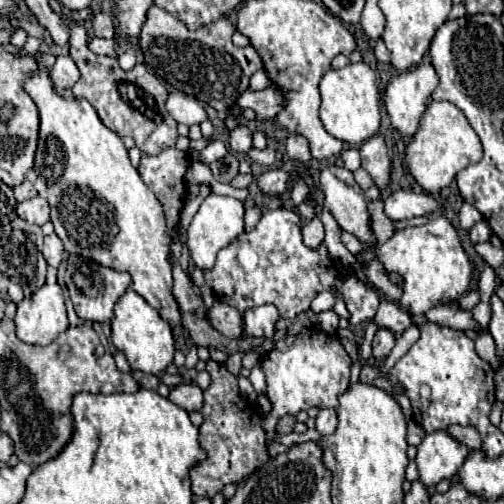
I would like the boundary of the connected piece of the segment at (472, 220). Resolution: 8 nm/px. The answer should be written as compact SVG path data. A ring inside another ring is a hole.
M467 202L461 206L459 210L459 220L461 220L461 228L463 230L469 230L471 226L475 226L479 220L483 220L481 212L475 208L475 206L469 206Z

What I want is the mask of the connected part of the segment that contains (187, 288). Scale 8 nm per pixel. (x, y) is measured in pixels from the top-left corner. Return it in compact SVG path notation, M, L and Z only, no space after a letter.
M173 266L173 286L171 286L171 294L175 298L175 302L179 304L179 308L183 312L195 312L197 308L201 310L201 314L207 312L207 308L203 306L203 302L197 298L197 292L193 292L187 274L181 268Z

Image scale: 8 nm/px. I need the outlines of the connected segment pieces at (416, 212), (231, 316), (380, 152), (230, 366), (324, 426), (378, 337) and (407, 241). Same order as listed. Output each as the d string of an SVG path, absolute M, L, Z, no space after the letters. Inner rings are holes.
M397 190L385 198L385 214L389 218L415 218L427 212L435 212L439 202L427 192Z
M217 301L209 308L207 320L217 332L221 332L227 338L239 338L243 332L241 314L233 306L229 306L223 301Z
M373 136L373 138L365 140L361 144L359 152L361 152L363 168L371 174L375 186L385 188L389 184L391 160L389 160L389 150L387 150L387 144L385 144L383 136Z
M235 352L235 354L229 354L229 358L227 358L225 366L227 366L227 370L229 370L233 376L239 376L241 360L243 360L243 356L245 356L245 354L247 354L247 352Z
M321 408L317 418L315 418L315 424L317 424L317 430L321 434L333 434L335 428L337 428L337 414L335 414L335 408Z
M379 328L375 332L375 338L373 338L373 356L377 360L385 360L393 346L395 346L395 334L391 330Z
M445 216L431 218L421 226L401 228L377 250L387 270L403 276L401 304L411 314L425 314L433 304L453 302L467 294L471 282L471 262L461 246L457 230Z

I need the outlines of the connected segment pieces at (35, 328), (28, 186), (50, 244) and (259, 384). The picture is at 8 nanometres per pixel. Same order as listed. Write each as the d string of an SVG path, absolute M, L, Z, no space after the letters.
M45 282L43 288L17 304L15 314L17 338L25 344L51 344L61 332L67 330L67 312L59 284Z
M25 180L25 182L23 182L23 184L19 184L19 186L15 186L13 190L15 190L15 198L17 198L17 202L29 200L29 198L33 198L33 196L37 194L35 186L33 186L29 180Z
M57 234L45 236L45 244L43 244L43 256L47 260L49 266L59 266L63 260L63 246L61 246L61 238L57 238Z
M255 366L250 370L250 375L248 379L252 383L254 390L257 394L265 393L267 385L264 373L262 372L260 366Z

